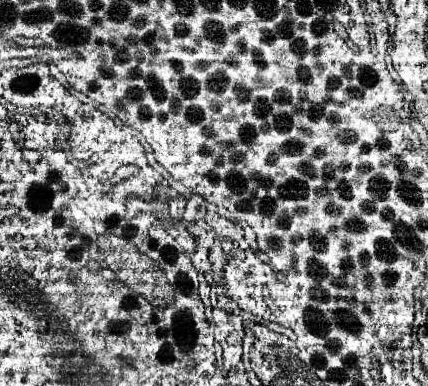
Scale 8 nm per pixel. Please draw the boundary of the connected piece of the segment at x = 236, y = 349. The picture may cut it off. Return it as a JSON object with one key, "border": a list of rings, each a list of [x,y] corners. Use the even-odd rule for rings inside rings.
{"border":[[[222,342],[222,348],[226,348],[226,368],[240,368],[240,364],[246,368],[246,362],[240,362],[242,350],[246,352],[244,342]]]}

